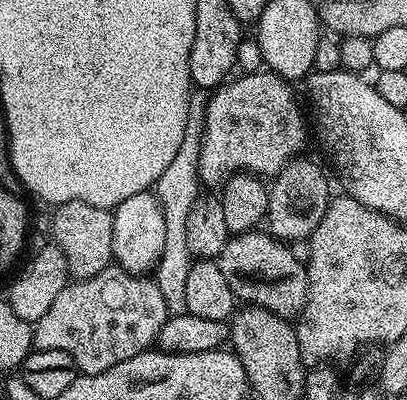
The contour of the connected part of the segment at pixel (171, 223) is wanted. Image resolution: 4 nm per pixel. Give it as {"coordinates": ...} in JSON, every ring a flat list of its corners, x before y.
{"coordinates":[[197,91,189,98,187,111,187,127,183,131,183,143,179,143,179,151,175,151,175,159,167,163,167,171,159,175,155,186,155,196,161,205,162,215,166,223,166,243,163,245,161,257,155,266,155,280,163,295,163,303,167,303,170,314,186,312,186,282,195,258,187,251,187,227,185,220,191,211,191,203,199,195,201,180,201,141,205,136,205,108,207,97,204,92]]}

